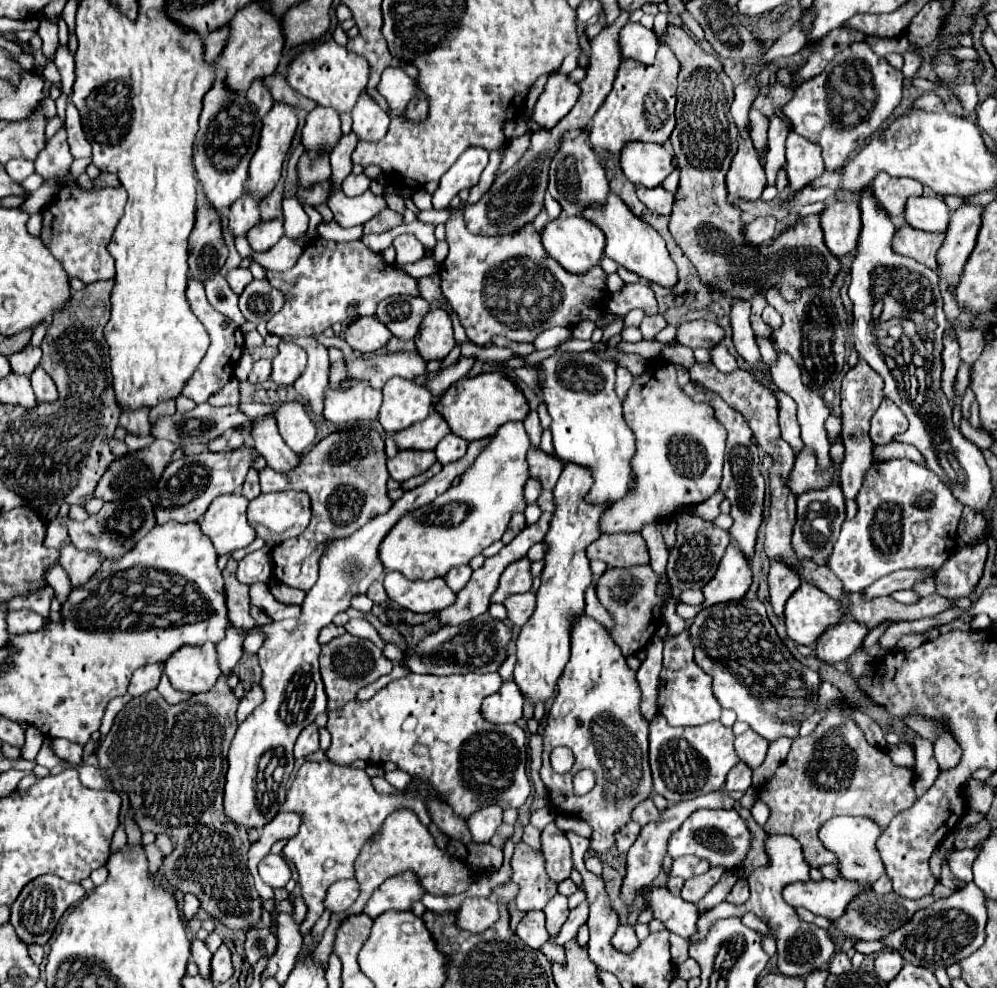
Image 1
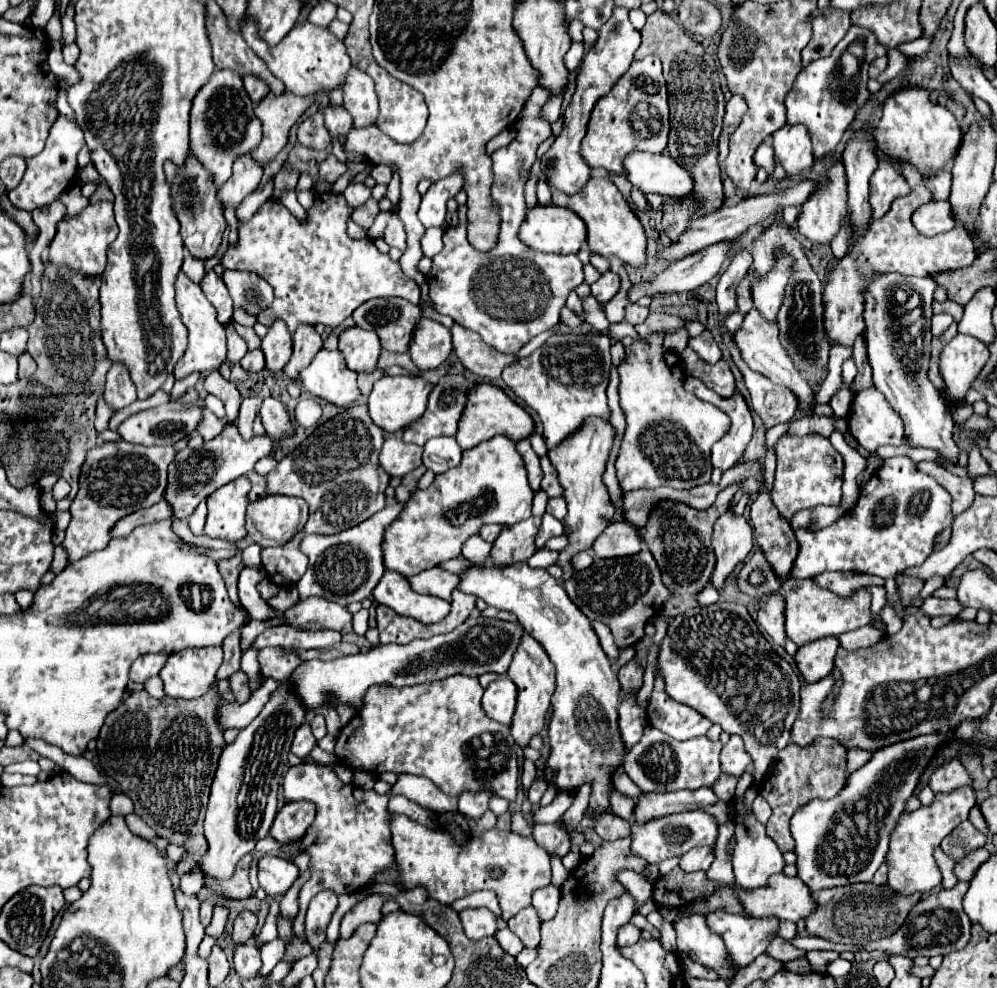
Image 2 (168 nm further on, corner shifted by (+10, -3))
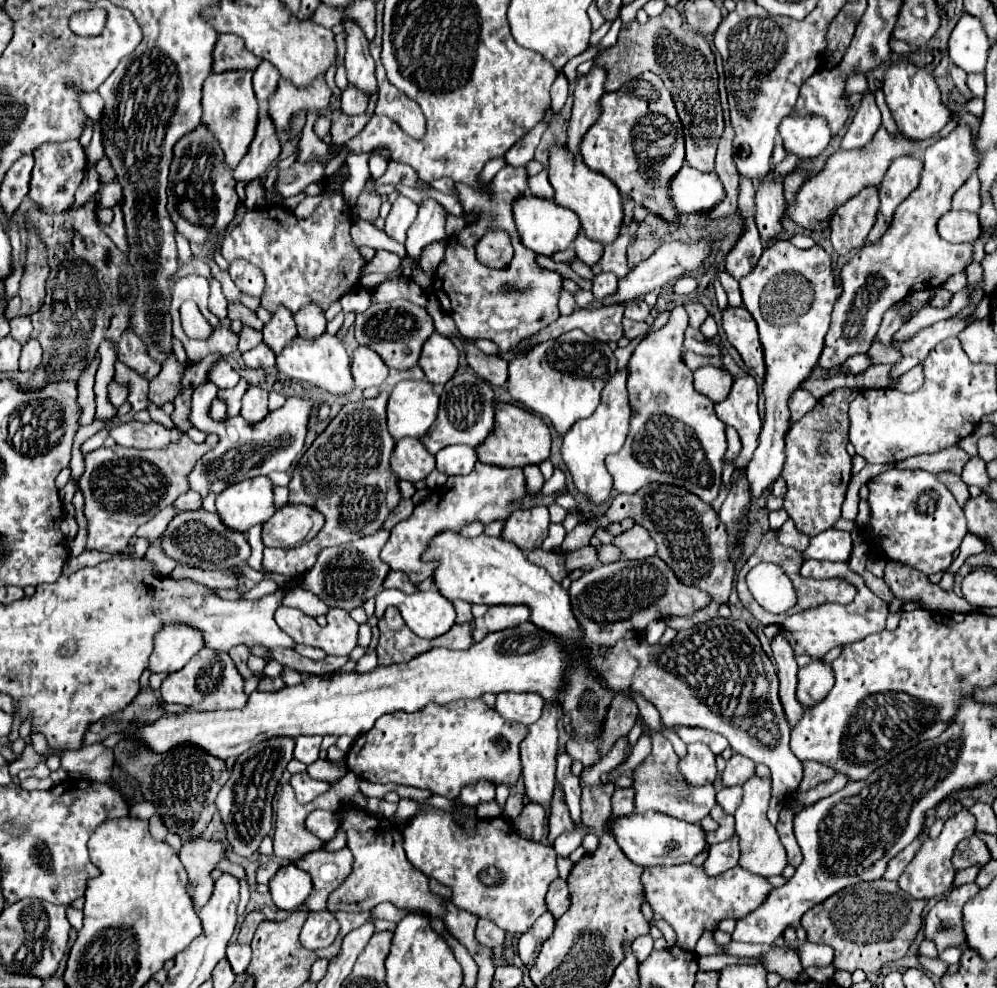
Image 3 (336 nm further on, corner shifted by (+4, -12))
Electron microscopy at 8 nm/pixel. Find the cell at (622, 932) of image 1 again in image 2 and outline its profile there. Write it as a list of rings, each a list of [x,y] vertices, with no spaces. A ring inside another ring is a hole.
[[[627,923],[619,929],[619,937],[617,937],[617,943],[619,947],[627,947],[627,945],[633,945],[641,939],[641,929],[635,927],[633,923]]]

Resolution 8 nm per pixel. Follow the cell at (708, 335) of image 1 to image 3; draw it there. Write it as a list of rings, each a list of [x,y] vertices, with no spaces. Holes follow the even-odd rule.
[[[623,318],[623,332],[627,338],[639,338],[639,336],[645,336],[649,332],[649,324],[647,322],[635,322],[635,320],[627,320]]]

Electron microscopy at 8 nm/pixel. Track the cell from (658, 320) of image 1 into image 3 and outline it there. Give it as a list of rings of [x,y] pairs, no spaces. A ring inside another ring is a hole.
[[[635,302],[635,304],[629,304],[625,308],[625,318],[629,320],[647,320],[651,308],[645,304],[645,302]]]

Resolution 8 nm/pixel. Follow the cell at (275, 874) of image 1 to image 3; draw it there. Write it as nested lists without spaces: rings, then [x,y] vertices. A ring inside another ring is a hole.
[[[287,864],[277,870],[269,882],[269,890],[277,908],[293,912],[303,906],[303,900],[311,892],[311,878],[295,864]]]

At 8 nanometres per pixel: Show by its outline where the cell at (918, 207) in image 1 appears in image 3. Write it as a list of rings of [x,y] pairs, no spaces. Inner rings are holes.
[[[947,212],[937,224],[937,232],[947,242],[975,242],[981,232],[977,214],[971,212]]]

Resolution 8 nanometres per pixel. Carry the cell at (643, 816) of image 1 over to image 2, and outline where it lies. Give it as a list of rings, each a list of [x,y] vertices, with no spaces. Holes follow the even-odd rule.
[[[619,791],[611,793],[611,811],[615,815],[619,815],[621,819],[629,821],[633,817],[633,809],[635,809],[635,801],[631,797],[627,797],[627,795],[619,793]]]

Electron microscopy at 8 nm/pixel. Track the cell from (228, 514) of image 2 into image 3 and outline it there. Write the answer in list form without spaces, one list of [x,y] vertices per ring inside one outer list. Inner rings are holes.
[[[267,476],[239,482],[217,496],[217,514],[229,530],[249,532],[275,512],[273,484]]]

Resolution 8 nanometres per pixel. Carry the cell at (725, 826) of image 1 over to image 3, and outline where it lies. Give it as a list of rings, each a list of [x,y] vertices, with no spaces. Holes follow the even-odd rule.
[[[633,812],[631,816],[615,818],[615,822],[611,824],[611,834],[615,836],[615,840],[621,846],[621,850],[625,852],[625,856],[631,862],[645,866],[645,868],[691,862],[695,856],[705,852],[709,846],[705,830],[699,824],[681,822],[677,818],[657,814],[657,812],[645,812],[645,814]]]

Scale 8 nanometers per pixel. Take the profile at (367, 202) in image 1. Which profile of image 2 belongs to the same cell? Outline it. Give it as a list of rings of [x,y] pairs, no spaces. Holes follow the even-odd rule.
[[[319,195],[307,211],[307,219],[299,221],[279,199],[269,199],[249,221],[239,221],[237,243],[225,251],[221,265],[225,269],[255,271],[271,283],[275,301],[259,313],[257,321],[269,327],[279,317],[293,333],[297,323],[337,327],[361,303],[375,297],[405,297],[419,303],[419,285],[411,277],[403,279],[397,261],[379,253],[373,241],[355,241],[345,233],[351,211],[345,197]]]

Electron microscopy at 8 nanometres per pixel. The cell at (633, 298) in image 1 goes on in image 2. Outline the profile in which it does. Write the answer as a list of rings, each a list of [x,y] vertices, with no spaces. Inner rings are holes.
[[[613,271],[603,273],[603,275],[591,285],[591,295],[593,295],[599,303],[611,301],[617,291],[619,291],[619,275],[613,273]]]

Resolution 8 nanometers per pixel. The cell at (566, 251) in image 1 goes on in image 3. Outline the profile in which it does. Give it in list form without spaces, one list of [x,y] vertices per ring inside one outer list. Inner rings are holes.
[[[537,196],[519,198],[513,204],[513,216],[515,216],[517,232],[519,232],[525,248],[529,248],[541,256],[553,256],[555,252],[567,250],[581,230],[581,222],[573,210],[561,208],[553,200],[545,200],[545,198],[537,198]]]

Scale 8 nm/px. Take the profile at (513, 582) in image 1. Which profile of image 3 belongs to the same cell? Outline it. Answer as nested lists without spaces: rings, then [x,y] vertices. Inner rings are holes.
[[[537,506],[529,510],[529,514],[513,514],[513,518],[505,522],[501,538],[505,542],[513,542],[523,552],[529,552],[541,548],[547,534],[549,534],[549,512],[545,506]]]

